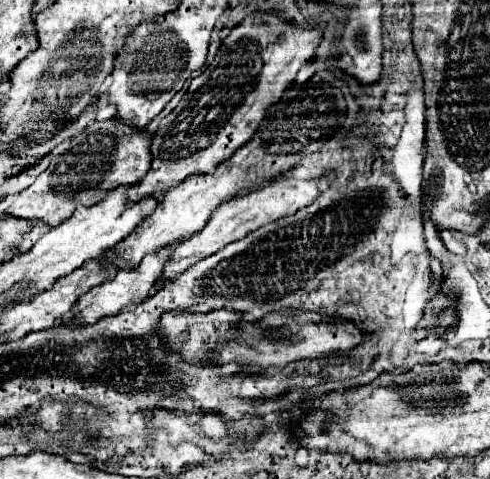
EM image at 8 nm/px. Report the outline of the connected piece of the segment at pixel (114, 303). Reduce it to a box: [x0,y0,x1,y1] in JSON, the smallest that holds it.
[75,246,175,324]

